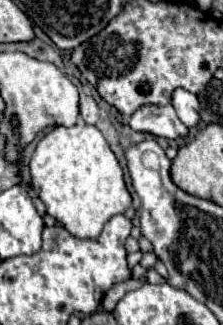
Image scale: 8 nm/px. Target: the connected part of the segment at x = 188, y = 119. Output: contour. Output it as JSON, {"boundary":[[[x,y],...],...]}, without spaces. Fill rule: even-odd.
{"boundary":[[[176,88],[176,90],[172,92],[172,106],[174,106],[178,118],[180,118],[188,128],[192,128],[192,126],[196,126],[196,124],[200,122],[200,114],[198,114],[200,102],[198,102],[198,98],[196,98],[192,92],[188,92],[188,90],[184,90],[184,88]]]}

